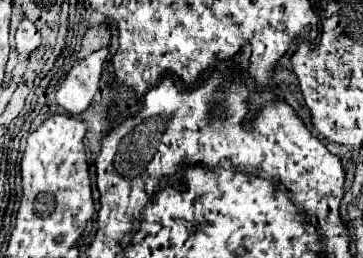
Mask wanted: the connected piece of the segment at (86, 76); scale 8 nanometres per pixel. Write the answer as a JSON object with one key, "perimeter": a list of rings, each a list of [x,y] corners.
{"perimeter":[[[101,48],[91,56],[87,56],[85,60],[77,62],[67,74],[61,88],[57,90],[57,104],[67,114],[77,116],[89,108],[95,92],[99,90],[101,70],[107,54],[109,54],[109,48]]]}

